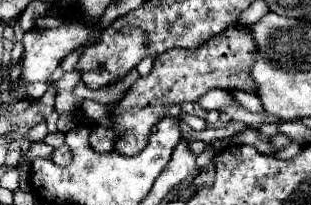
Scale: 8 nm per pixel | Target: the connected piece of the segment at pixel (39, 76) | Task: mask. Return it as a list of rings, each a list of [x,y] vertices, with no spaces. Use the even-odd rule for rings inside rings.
[[[73,18],[69,22],[65,22],[63,26],[59,26],[57,30],[29,30],[23,36],[23,58],[21,58],[21,78],[27,82],[49,82],[51,74],[55,72],[55,68],[61,64],[61,60],[75,50],[81,44],[93,44],[97,40],[97,32],[95,26],[89,26],[83,18]]]

